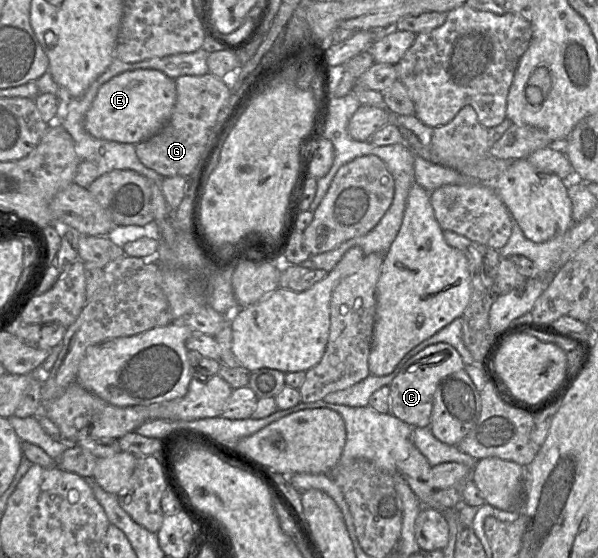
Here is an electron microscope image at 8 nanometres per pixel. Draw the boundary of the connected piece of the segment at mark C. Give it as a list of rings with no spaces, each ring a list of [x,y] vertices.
[[[448,343],[427,346],[411,357],[389,385],[390,413],[413,427],[430,427],[433,398],[440,381],[448,375],[465,369],[458,351]]]

